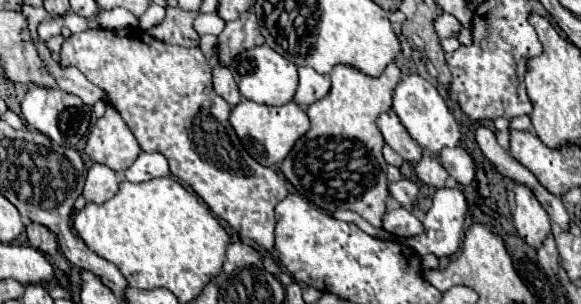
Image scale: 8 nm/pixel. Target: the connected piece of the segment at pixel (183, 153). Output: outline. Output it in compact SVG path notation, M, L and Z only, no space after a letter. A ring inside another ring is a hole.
M140 27L126 29L90 29L74 33L60 49L60 65L78 67L86 79L106 91L108 103L120 111L126 125L134 131L142 151L160 151L168 163L170 173L188 183L196 195L200 195L210 211L222 217L244 241L250 241L266 251L274 247L274 207L286 199L288 189L286 181L270 167L254 161L242 147L232 125L228 123L232 107L212 89L212 67L218 65L218 59L204 59L204 53L194 47L176 47L164 41L150 37Z

